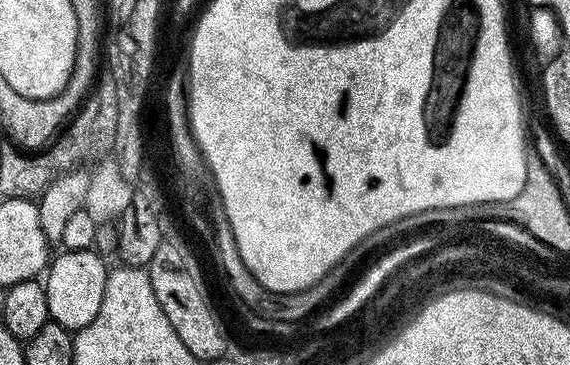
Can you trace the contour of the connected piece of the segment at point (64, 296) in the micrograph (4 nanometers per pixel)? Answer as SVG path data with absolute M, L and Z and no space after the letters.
M94 249L63 250L56 258L54 255L50 259L49 269L45 274L50 321L61 324L72 332L78 332L91 323L93 316L97 316L97 308L101 308L101 296L105 296L109 266L103 260L104 255Z

